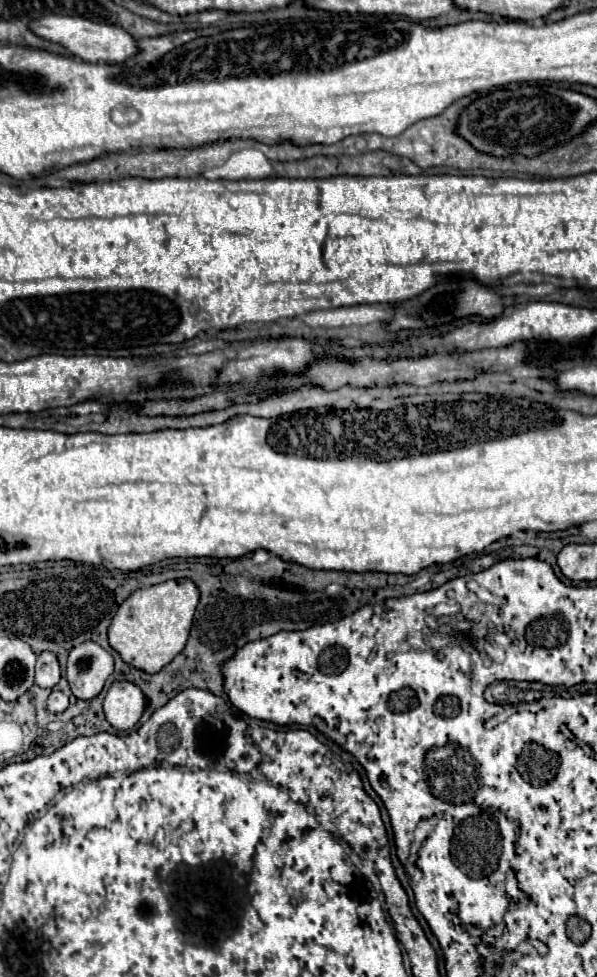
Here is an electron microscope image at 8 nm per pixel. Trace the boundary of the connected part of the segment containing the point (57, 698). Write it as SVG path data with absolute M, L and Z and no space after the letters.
M53 688L53 692L47 698L47 710L53 714L59 714L59 712L67 710L67 706L69 706L69 698L61 690Z

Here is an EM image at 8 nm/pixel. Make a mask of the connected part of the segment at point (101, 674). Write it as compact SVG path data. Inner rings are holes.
M83 642L69 652L67 682L79 700L99 696L105 680L113 674L113 658L97 642Z

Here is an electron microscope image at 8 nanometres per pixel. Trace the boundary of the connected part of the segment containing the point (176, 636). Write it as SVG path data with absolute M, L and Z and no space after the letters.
M187 578L167 580L163 584L135 590L123 602L123 606L119 606L109 626L111 648L117 650L131 668L143 670L147 674L159 672L185 648L197 602L199 590Z

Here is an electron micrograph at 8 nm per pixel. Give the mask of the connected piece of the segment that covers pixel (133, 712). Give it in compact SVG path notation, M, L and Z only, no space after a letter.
M113 682L105 696L103 710L115 730L131 730L145 710L143 692L131 682Z

